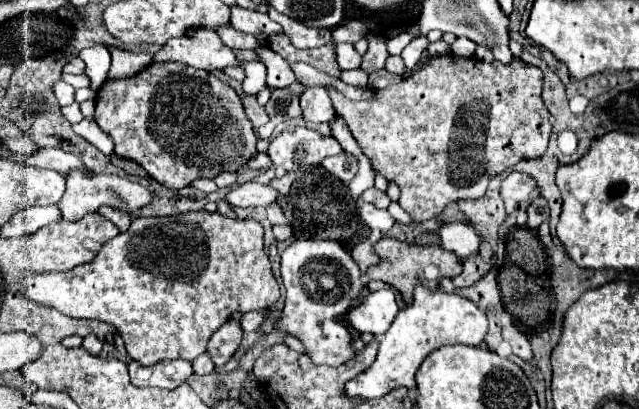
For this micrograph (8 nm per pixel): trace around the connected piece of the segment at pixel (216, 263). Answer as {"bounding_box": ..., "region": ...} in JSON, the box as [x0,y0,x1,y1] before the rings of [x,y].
{"bounding_box":[22,211,280,365],"region":[[[192,211],[192,213],[180,213],[180,215],[168,215],[168,217],[134,217],[128,231],[124,231],[118,237],[114,237],[112,241],[108,241],[90,263],[84,263],[84,265],[74,267],[64,273],[40,273],[40,275],[24,273],[22,279],[24,279],[24,289],[26,289],[28,297],[36,303],[54,307],[56,311],[60,311],[68,317],[74,317],[74,319],[98,319],[98,321],[108,321],[108,323],[116,325],[116,329],[120,329],[122,339],[126,343],[128,357],[140,361],[142,365],[152,365],[162,359],[194,361],[198,355],[202,355],[206,351],[206,345],[208,345],[208,339],[212,337],[212,333],[218,331],[234,313],[246,313],[246,311],[270,307],[280,297],[280,285],[272,273],[268,253],[264,251],[262,225],[256,221],[250,221],[250,219],[232,219],[232,217],[224,217],[220,213],[206,213],[206,211]]]}

